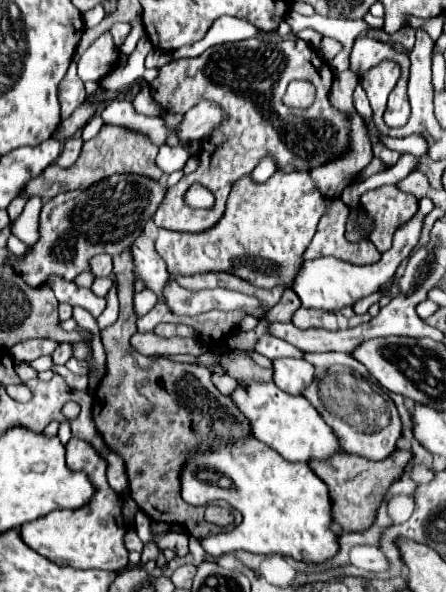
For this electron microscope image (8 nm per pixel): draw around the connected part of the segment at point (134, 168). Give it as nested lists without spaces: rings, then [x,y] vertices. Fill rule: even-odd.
[[[104,125],[94,139],[84,143],[82,153],[72,167],[54,171],[54,165],[48,165],[46,171],[42,171],[42,175],[38,175],[38,177],[30,179],[30,183],[26,183],[26,191],[22,191],[22,195],[24,197],[38,195],[44,199],[52,199],[64,191],[86,189],[92,183],[98,183],[114,173],[138,173],[138,175],[146,175],[146,177],[158,181],[162,177],[162,171],[154,163],[156,153],[158,153],[158,147],[154,147],[150,143],[150,139],[146,139],[146,135],[134,135],[132,131],[126,131],[124,127]]]

